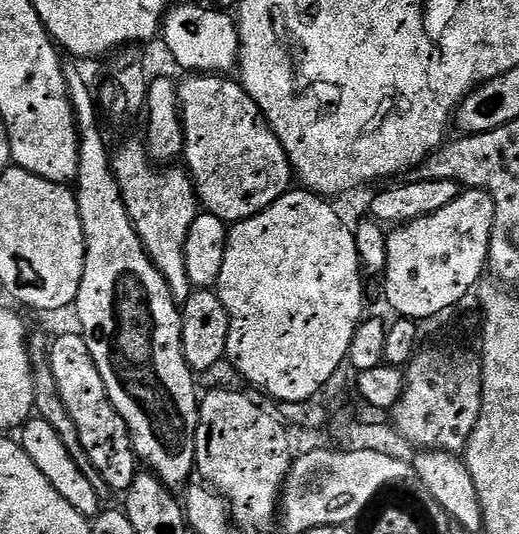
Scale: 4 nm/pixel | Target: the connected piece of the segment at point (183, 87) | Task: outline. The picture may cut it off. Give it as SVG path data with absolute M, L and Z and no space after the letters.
M190 75L185 78L186 82L178 85L178 107L182 119L182 130L184 131L184 154L185 168L188 170L188 176L194 182L194 192L200 202L201 208L207 213L219 217L220 220L227 223L235 221L243 221L249 217L254 217L260 211L267 209L272 203L276 203L276 199L280 199L288 192L292 185L292 170L290 160L286 157L286 153L282 150L282 144L276 135L270 129L270 125L266 122L266 118L262 116L260 107L247 94L237 80L226 81L222 75Z

